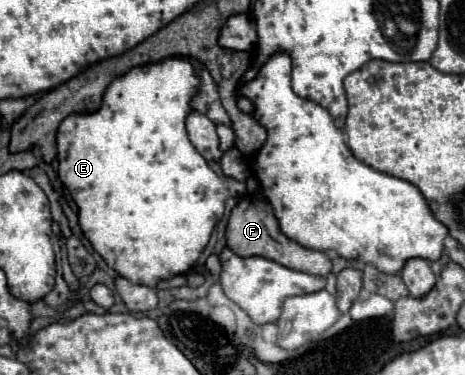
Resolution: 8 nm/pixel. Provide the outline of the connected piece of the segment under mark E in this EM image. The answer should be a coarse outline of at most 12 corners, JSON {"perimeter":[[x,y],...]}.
{"perimeter":[[198,68],[116,78],[58,128],[110,268],[186,274],[245,182],[188,140]]}

